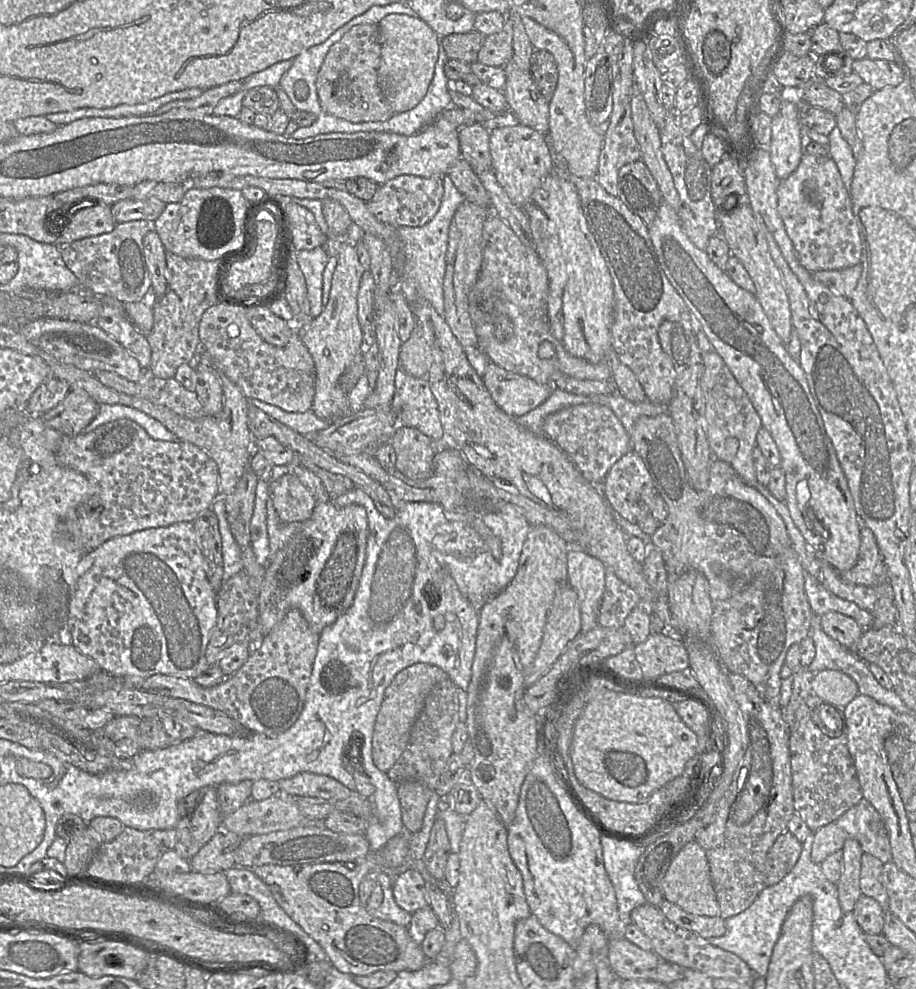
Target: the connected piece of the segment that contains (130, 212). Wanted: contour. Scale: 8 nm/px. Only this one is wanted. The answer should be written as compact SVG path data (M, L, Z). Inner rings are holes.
M130 198L114 203L110 209L116 223L144 220L152 224L163 212L165 205L160 201Z

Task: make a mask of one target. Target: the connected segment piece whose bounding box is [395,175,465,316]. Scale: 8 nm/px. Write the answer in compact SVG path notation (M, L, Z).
M446 175L441 177L443 198L436 215L421 227L397 227L397 232L404 244L406 260L396 273L397 288L400 283L415 283L419 297L428 302L438 314L444 315L443 278L446 271L446 252L450 224L459 206L465 201L451 179Z

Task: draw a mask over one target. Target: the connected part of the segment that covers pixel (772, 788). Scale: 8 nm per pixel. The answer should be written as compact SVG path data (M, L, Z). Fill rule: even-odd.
M727 672L727 677L745 721L746 747L731 784L719 801L715 819L700 829L695 836L695 841L706 853L713 888L719 904L719 916L723 919L745 911L766 888L764 865L767 853L778 836L787 831L787 824L796 813L789 751L789 726L783 720L781 708L767 703L745 677L732 672Z

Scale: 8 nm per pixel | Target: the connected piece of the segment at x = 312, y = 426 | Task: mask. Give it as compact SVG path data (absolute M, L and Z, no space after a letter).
M256 399L247 400L249 404L257 407L269 417L303 436L313 436L314 434L325 430L333 423L320 419L311 411L311 409L304 413L290 413Z

